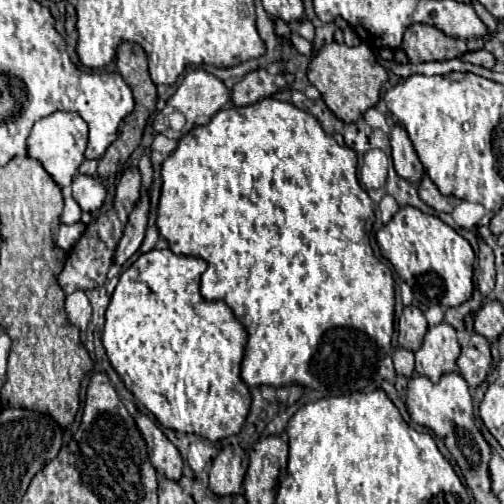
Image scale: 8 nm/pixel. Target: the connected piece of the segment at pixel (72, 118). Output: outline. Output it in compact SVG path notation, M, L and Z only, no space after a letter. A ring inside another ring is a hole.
M53 112L37 120L27 138L27 154L39 160L61 188L71 184L73 176L77 174L77 168L85 158L85 148L87 148L87 124L83 118L69 112Z

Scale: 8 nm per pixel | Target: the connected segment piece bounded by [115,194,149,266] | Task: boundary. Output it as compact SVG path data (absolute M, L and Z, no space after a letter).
M143 194L135 204L133 212L129 214L129 222L117 246L117 252L115 252L117 266L121 266L127 258L131 258L139 250L145 236L145 228L147 228L147 216L149 216L149 194Z

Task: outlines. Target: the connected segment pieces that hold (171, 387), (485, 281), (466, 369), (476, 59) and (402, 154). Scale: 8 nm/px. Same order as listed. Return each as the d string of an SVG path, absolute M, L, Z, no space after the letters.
M153 248L141 254L121 274L111 294L101 342L125 386L165 428L217 442L237 434L249 414L251 394L239 378L247 334L225 302L207 302L199 294L199 278L205 268L203 258L181 256L169 248Z
M477 234L477 242L479 242L479 290L483 296L487 296L493 286L495 286L495 268L493 268L493 250L481 240L481 236Z
M471 334L471 340L465 348L461 348L461 356L457 360L459 374L467 380L471 388L477 388L489 372L491 366L491 352L489 342L481 334Z
M475 50L475 52L469 52L469 54L463 54L461 56L465 62L471 62L475 66L483 66L483 68L493 68L495 64L495 56L487 50Z
M393 126L391 130L391 148L393 148L393 164L401 178L409 180L411 184L419 184L425 176L425 168L401 126Z

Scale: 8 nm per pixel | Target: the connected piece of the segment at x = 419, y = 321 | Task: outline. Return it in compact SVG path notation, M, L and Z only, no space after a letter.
M407 306L399 318L399 346L417 352L427 330L427 320L419 308Z

